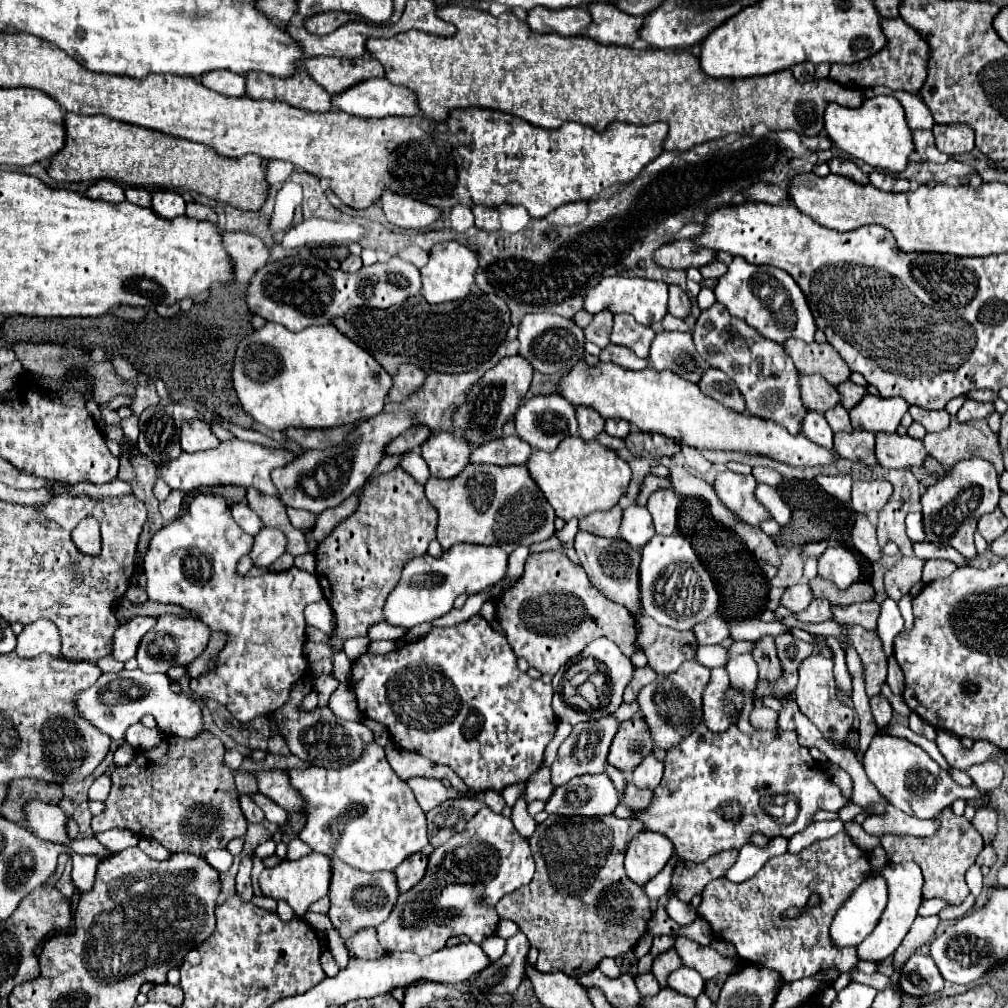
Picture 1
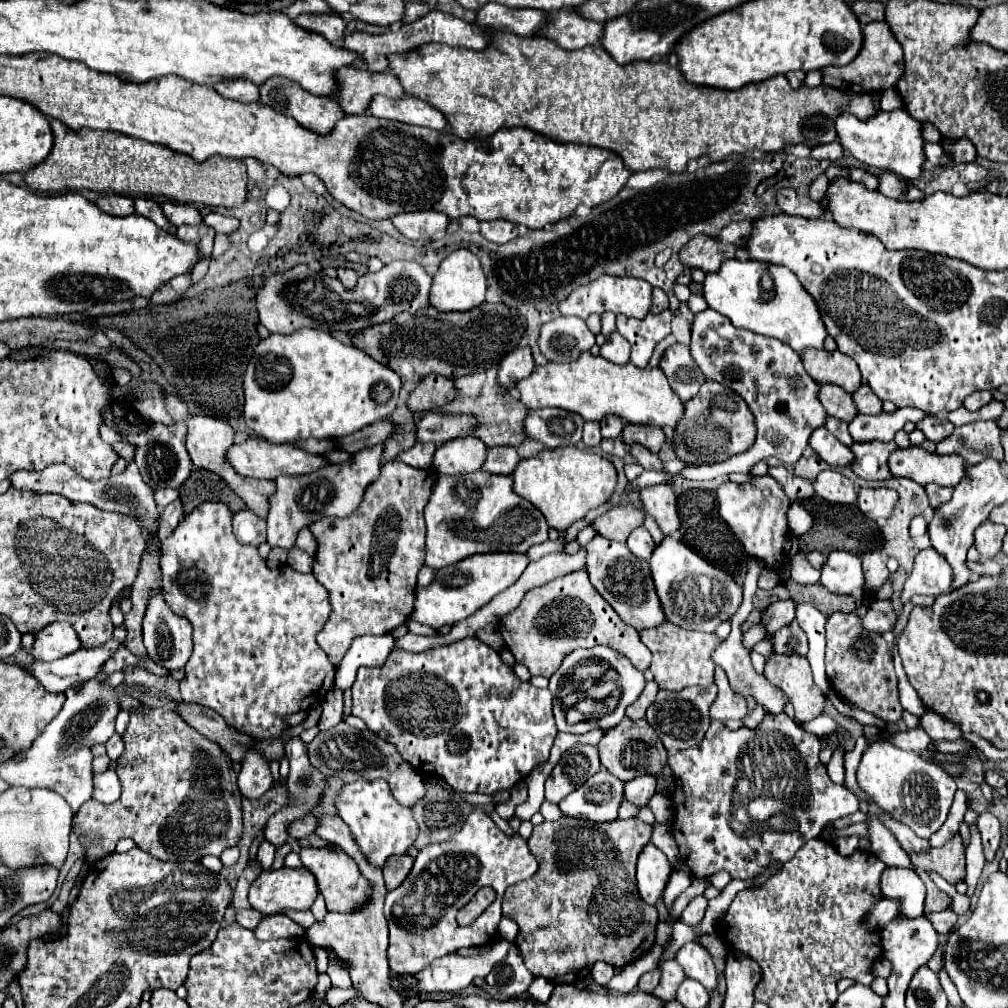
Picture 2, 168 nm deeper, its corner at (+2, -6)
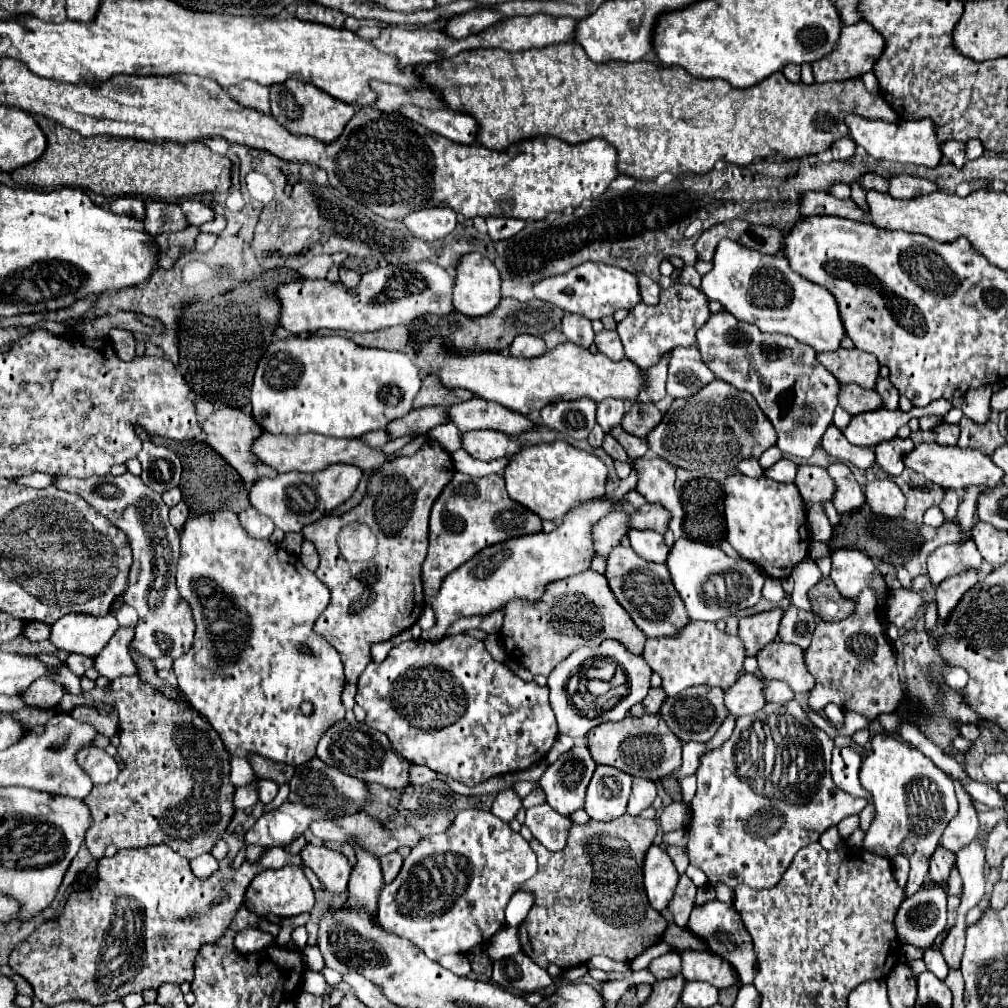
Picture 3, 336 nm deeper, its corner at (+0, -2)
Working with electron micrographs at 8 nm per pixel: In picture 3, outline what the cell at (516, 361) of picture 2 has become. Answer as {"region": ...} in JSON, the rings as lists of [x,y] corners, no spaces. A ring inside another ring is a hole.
{"region":[[[518,335],[514,339],[514,343],[508,349],[510,355],[514,357],[538,357],[542,353],[546,353],[546,343],[542,337],[534,337],[534,335]]]}

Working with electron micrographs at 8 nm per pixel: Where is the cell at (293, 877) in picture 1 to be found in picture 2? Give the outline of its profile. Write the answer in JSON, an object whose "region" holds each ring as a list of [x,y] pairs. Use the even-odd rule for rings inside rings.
{"region":[[[306,869],[262,871],[248,891],[248,901],[262,915],[274,915],[284,909],[310,909],[318,895],[314,875]]]}

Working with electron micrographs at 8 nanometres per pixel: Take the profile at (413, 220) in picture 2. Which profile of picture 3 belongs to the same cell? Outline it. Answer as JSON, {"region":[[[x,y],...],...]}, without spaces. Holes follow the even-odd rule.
{"region":[[[430,207],[410,213],[404,219],[408,231],[422,241],[436,241],[450,235],[456,227],[456,213],[446,207]]]}

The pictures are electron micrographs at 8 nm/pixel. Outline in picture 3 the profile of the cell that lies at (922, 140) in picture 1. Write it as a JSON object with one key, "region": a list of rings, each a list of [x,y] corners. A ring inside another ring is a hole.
{"region":[[[944,141],[942,143],[942,153],[956,167],[962,167],[966,163],[966,147],[960,141]]]}

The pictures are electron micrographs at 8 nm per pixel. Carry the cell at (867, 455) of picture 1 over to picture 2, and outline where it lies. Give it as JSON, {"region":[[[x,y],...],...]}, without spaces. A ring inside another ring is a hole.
{"region":[[[894,441],[890,443],[852,443],[850,451],[854,453],[854,461],[848,465],[856,477],[866,481],[882,481],[892,477],[888,469],[888,455],[898,449]]]}

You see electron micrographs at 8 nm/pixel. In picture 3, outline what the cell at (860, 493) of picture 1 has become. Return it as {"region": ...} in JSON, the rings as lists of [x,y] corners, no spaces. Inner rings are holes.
{"region":[[[872,481],[866,485],[866,503],[878,515],[900,517],[906,507],[906,497],[894,481]]]}

